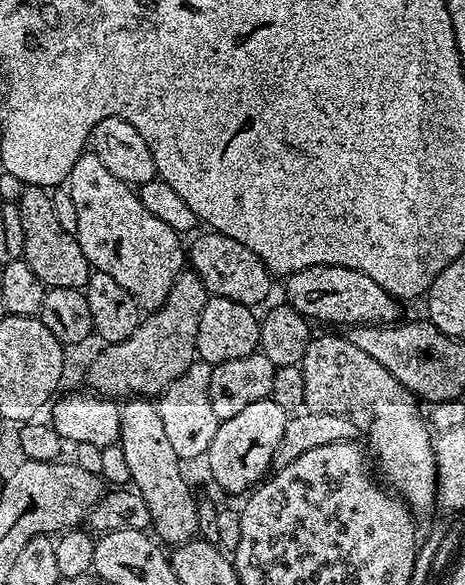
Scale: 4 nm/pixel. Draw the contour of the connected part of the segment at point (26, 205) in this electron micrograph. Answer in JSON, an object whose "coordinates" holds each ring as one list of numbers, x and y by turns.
{"coordinates":[[26,185,18,202,21,226,25,233,23,260,41,278,44,288,86,289,92,274,91,263,85,258,74,232,65,230,57,222,57,210,51,201,51,192,46,188]]}

